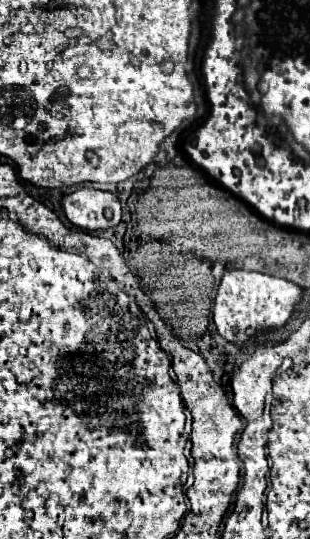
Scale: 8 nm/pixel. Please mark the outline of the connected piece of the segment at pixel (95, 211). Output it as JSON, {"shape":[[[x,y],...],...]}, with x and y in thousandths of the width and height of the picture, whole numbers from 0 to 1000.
{"shape":[[[252,349],[200,364],[200,390],[239,419],[290,430],[361,423],[394,401],[381,364],[303,349]]]}

